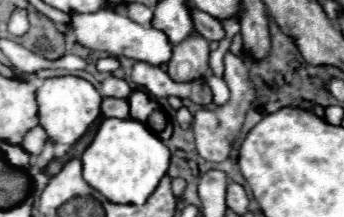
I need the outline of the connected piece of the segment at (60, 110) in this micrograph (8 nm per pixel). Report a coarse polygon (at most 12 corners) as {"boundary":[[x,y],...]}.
{"boundary":[[76,76],[36,90],[40,124],[74,144],[100,116],[100,92]]}

